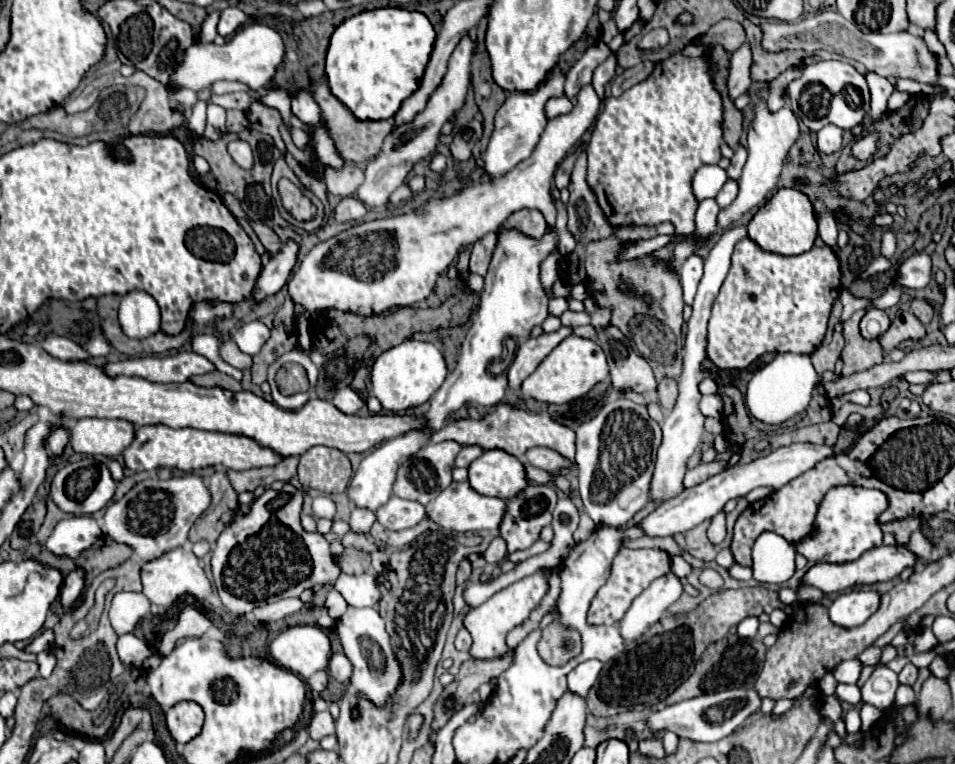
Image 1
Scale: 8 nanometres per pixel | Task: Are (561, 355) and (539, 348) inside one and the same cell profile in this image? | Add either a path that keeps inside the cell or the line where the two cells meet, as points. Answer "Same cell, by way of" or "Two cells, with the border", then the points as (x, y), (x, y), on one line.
Two cells, with the border (520, 393), (524, 380), (538, 368), (542, 360), (560, 342), (564, 341), (564, 338), (573, 333)

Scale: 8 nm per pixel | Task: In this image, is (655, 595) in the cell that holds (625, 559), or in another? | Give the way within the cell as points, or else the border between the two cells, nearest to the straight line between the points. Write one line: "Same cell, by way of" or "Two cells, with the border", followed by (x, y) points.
Two cells, with the border (634, 600), (644, 590), (647, 590), (648, 586), (651, 586), (651, 583), (656, 581), (656, 578), (664, 577), (664, 575)

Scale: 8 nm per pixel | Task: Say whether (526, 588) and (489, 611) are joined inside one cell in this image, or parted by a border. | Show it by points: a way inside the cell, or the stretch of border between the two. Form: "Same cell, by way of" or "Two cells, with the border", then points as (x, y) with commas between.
Same cell, by way of (499, 618)

